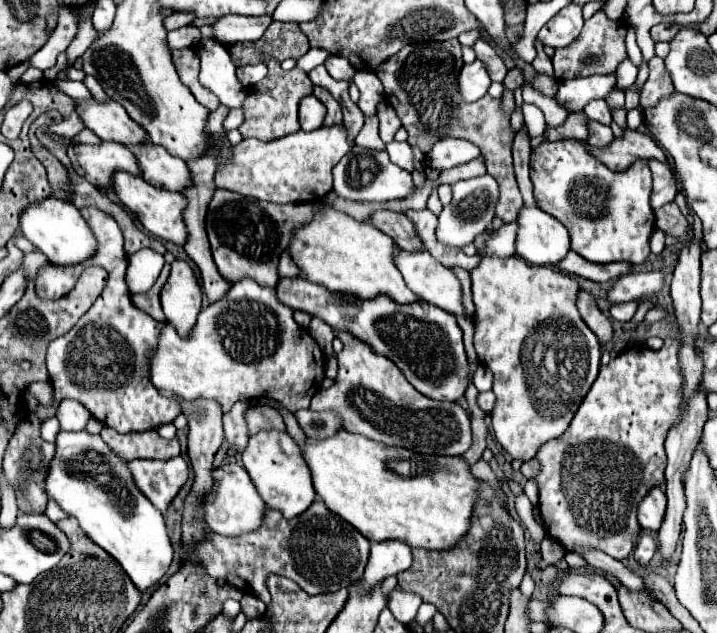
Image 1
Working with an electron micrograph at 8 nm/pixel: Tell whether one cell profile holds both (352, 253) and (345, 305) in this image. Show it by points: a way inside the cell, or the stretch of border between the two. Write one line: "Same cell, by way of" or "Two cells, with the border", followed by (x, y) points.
Two cells, with the border (309, 280), (324, 286), (324, 288), (332, 292), (349, 294), (361, 299), (372, 299), (381, 293), (387, 295)

